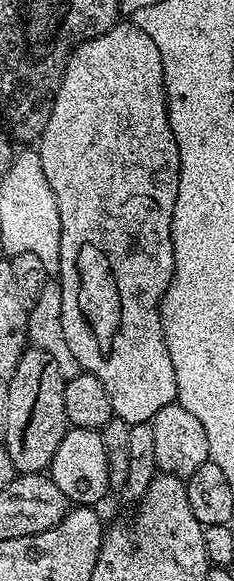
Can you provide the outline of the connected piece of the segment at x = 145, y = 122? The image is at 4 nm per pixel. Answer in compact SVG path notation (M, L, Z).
M117 22L110 30L84 40L73 48L68 64L64 68L60 88L56 91L50 122L46 122L46 130L42 130L40 135L38 151L42 162L42 174L46 174L46 182L50 182L50 190L54 194L54 202L58 202L60 215L58 283L62 294L62 333L65 334L66 345L80 363L81 369L94 374L94 378L102 382L106 390L106 398L110 398L112 415L122 418L122 422L130 426L149 423L154 418L154 414L162 410L162 406L176 400L176 371L174 362L170 362L170 350L166 350L160 317L160 300L170 286L174 274L172 215L174 202L178 198L178 174L180 173L178 142L174 142L174 134L170 130L168 121L168 99L164 93L162 54L158 54L158 46L154 46L150 34L146 34L135 22L128 22L128 24Z

